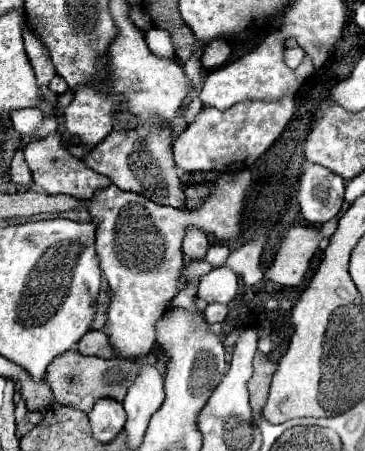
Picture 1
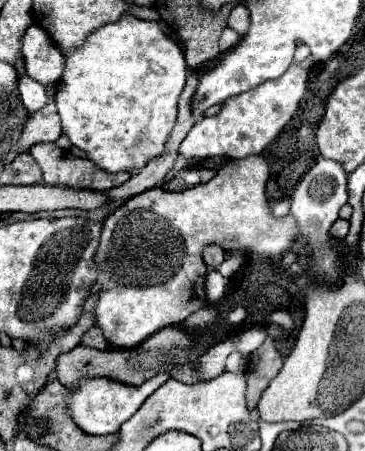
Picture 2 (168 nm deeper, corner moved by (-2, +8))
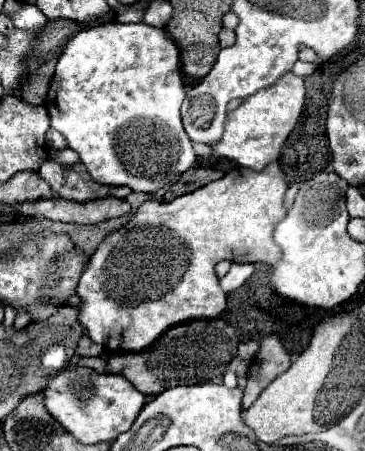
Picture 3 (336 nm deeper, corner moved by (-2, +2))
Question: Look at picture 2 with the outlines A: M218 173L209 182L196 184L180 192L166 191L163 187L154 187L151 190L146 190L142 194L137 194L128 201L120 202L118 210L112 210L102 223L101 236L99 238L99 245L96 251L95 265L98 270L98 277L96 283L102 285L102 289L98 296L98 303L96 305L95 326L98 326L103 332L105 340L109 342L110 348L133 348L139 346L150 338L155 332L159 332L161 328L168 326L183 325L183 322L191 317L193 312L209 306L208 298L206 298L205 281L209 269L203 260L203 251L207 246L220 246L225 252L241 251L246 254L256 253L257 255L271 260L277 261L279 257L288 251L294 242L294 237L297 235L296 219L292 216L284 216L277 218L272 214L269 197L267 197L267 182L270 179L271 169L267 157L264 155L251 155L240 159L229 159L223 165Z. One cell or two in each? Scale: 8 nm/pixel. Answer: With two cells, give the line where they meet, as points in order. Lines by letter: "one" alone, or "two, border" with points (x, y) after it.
A: one

